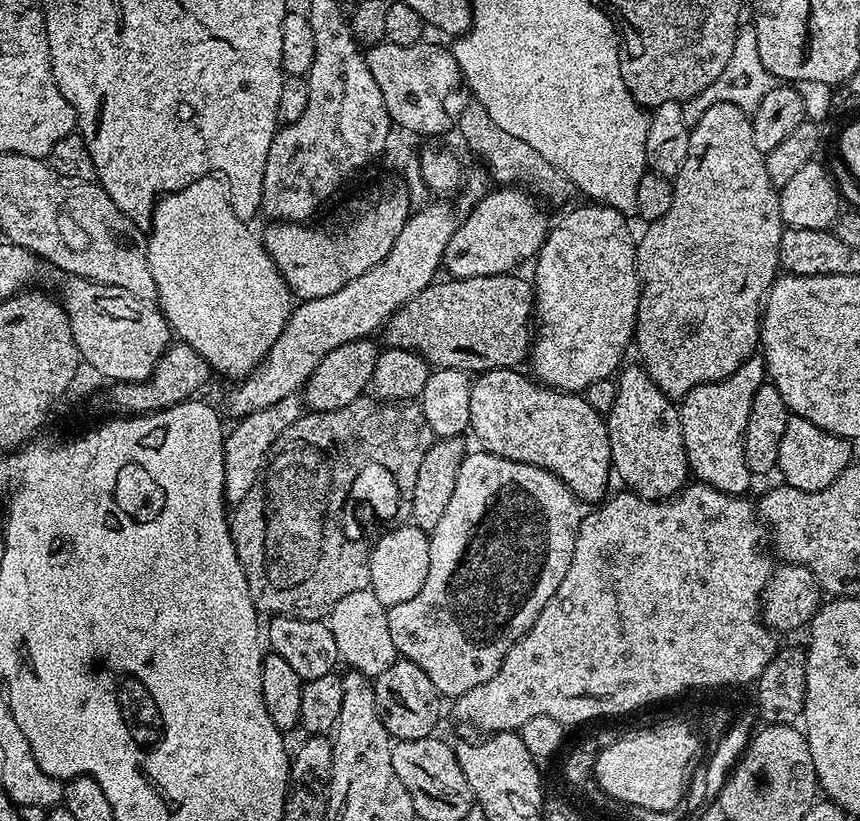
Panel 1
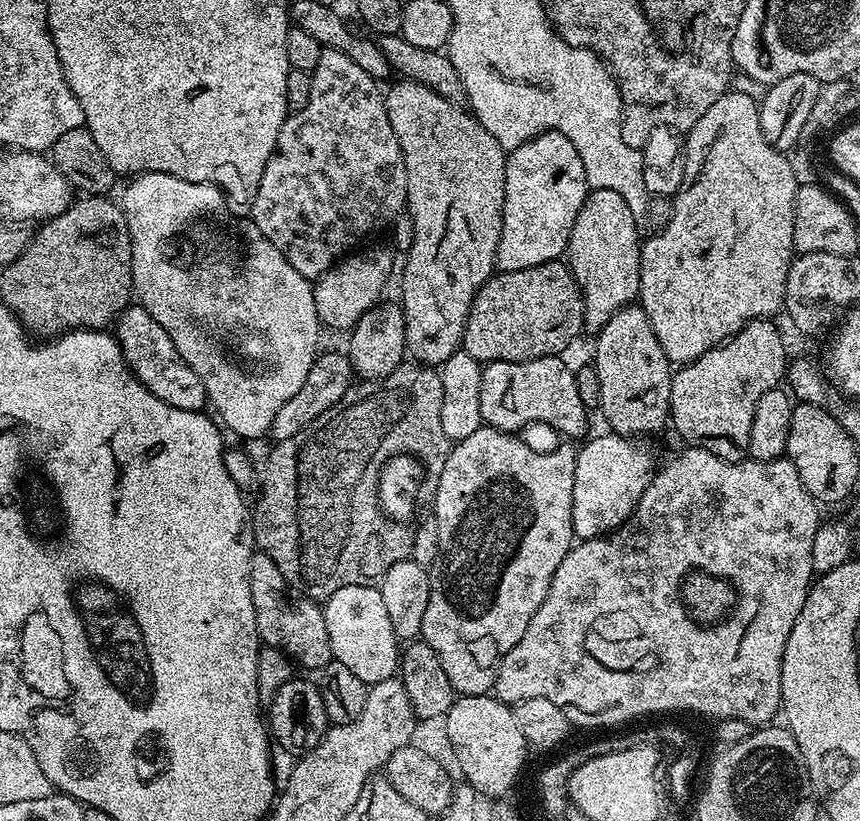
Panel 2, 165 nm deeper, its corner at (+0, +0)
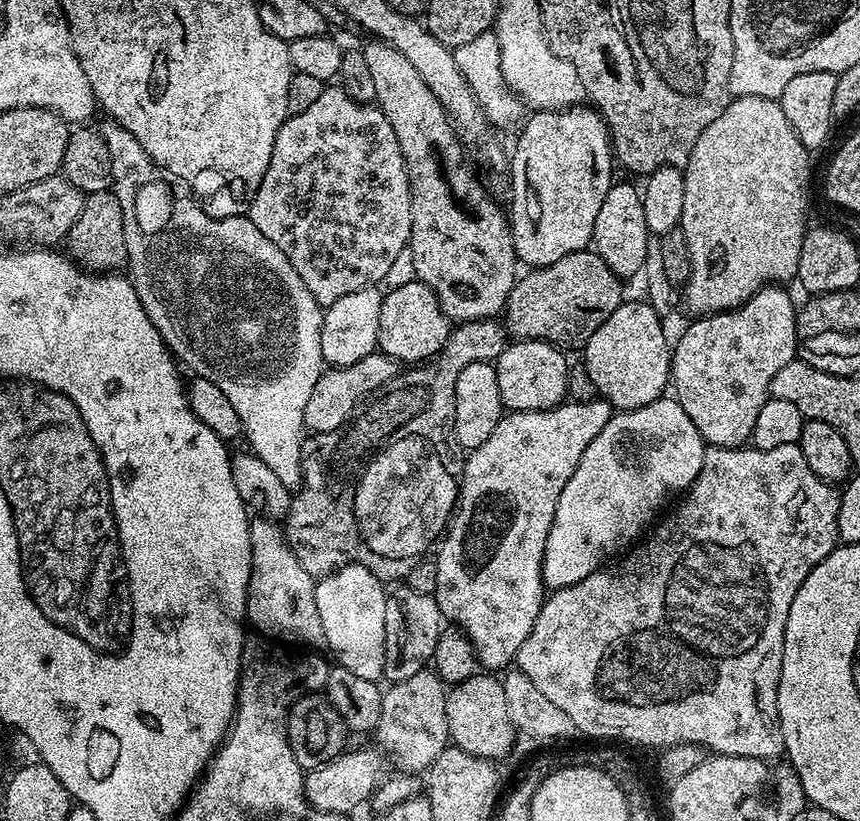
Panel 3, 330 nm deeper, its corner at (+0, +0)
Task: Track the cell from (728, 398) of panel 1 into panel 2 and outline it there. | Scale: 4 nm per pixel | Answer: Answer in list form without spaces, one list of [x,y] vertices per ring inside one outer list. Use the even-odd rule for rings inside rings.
[[[771,319],[755,320],[746,325],[737,336],[712,348],[702,358],[677,367],[672,374],[670,390],[670,424],[689,448],[710,450],[718,458],[735,464],[748,456],[750,442],[750,422],[754,422],[754,406],[758,406],[758,398],[766,394],[766,390],[781,387],[790,363],[790,355],[784,349],[784,340],[778,329],[772,325]]]

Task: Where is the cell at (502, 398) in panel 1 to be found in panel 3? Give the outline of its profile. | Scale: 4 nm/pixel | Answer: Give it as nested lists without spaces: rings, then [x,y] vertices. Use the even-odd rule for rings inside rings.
[[[516,340],[494,361],[498,394],[508,412],[541,412],[565,403],[568,394],[569,357],[546,340]]]

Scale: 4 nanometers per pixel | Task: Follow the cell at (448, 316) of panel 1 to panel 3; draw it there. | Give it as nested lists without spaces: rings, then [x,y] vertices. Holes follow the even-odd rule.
[[[594,250],[566,254],[558,258],[558,262],[550,262],[550,266],[534,268],[525,273],[510,290],[502,313],[507,331],[516,340],[546,340],[564,350],[569,350],[575,344],[576,347],[583,346],[590,334],[594,334],[594,330],[598,330],[598,326],[602,326],[602,322],[606,322],[606,318],[610,318],[610,314],[614,314],[614,310],[618,310],[618,306],[626,299],[624,288],[620,285],[623,284],[621,277],[616,276]]]

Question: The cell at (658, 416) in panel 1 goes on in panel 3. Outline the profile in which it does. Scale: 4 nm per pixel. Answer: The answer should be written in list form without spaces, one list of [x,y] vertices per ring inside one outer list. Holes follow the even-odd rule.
[[[625,299],[624,303],[590,334],[583,344],[582,362],[594,381],[597,393],[616,410],[641,408],[665,395],[672,374],[670,336],[664,333],[665,321],[647,299]]]

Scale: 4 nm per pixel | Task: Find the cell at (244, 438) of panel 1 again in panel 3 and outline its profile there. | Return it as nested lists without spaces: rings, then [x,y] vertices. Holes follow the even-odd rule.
[[[371,352],[366,358],[354,362],[345,368],[329,367],[318,378],[318,386],[314,386],[314,394],[310,394],[310,402],[306,402],[304,426],[309,433],[338,430],[352,419],[362,401],[377,392],[386,382],[398,375],[397,361],[383,352]]]

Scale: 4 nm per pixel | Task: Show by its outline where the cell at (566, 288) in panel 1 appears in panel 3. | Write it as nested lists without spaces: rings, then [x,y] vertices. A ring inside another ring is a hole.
[[[613,183],[612,189],[606,194],[606,202],[598,210],[598,218],[594,218],[591,247],[614,270],[614,274],[627,278],[641,271],[646,258],[650,233],[646,226],[644,198],[639,187],[632,184]]]

